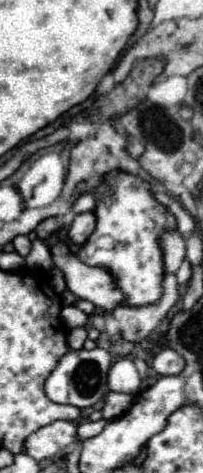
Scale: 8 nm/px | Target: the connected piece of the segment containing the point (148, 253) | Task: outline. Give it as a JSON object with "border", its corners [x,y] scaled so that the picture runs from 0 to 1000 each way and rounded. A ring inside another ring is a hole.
{"border":[[[557,359],[517,368],[498,389],[458,402],[478,482],[379,533],[389,550],[438,562],[498,562],[557,579],[576,609],[606,617],[616,647],[744,647],[783,638],[803,609],[803,533],[793,499],[872,482],[862,457],[764,423],[754,393],[665,368]]]}

